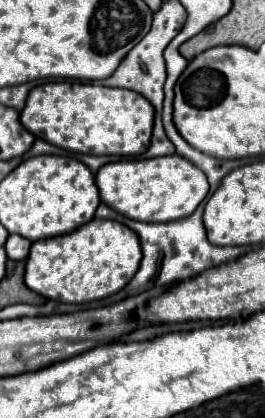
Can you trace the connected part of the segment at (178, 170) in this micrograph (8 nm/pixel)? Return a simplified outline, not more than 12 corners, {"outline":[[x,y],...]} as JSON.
{"outline":[[181,155],[103,165],[105,205],[129,219],[189,217],[209,193]]}

